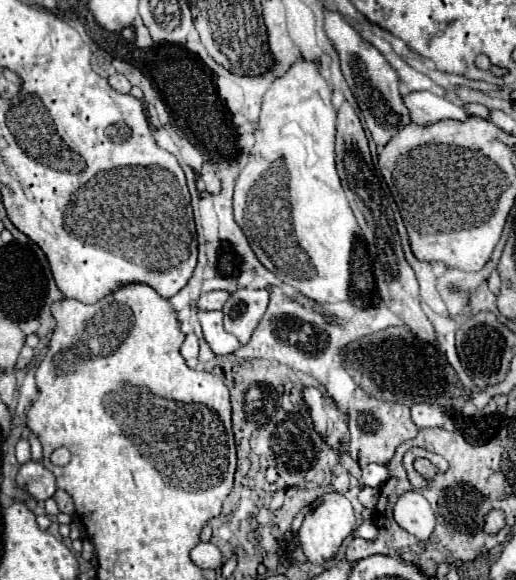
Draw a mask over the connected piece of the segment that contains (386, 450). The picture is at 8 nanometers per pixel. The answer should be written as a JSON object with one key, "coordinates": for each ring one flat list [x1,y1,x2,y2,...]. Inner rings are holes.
{"coordinates":[[357,390,351,404,349,404,349,444,351,444,351,458,357,460,361,468,367,464,387,464,395,452,395,448,413,438,417,434,417,426,409,416,409,406,397,402,385,402,367,396,363,390]]}

